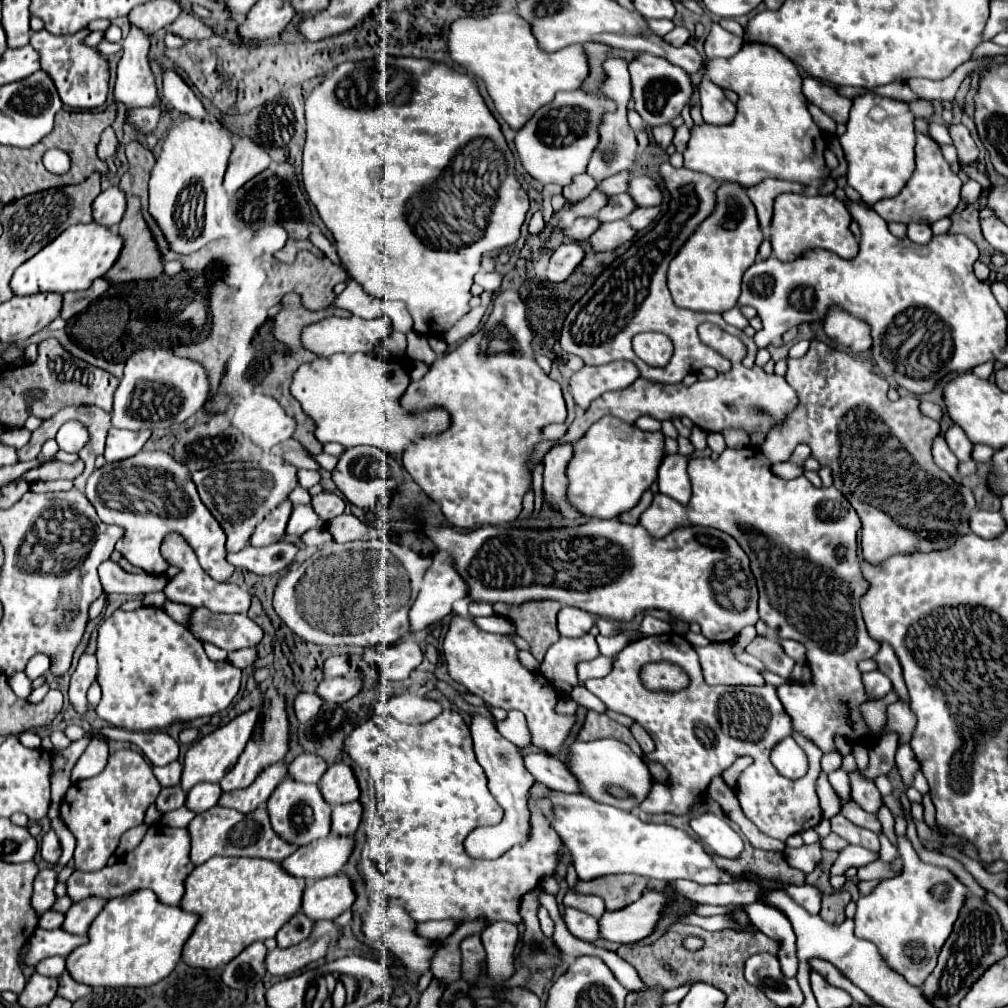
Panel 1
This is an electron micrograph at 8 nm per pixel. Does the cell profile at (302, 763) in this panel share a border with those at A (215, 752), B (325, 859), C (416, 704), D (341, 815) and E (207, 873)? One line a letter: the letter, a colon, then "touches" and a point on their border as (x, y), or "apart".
A: apart
B: apart
C: apart
D: apart
E: apart

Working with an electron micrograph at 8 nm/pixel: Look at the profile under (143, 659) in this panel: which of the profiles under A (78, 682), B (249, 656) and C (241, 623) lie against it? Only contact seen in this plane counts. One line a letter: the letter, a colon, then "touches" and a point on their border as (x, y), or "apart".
A: touches (97, 667)
B: touches (233, 664)
C: touches (195, 636)

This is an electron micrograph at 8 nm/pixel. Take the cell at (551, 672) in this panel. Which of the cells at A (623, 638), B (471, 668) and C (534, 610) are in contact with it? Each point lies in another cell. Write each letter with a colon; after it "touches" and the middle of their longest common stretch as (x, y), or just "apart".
A: touches (597, 645)
B: touches (544, 676)
C: touches (548, 648)

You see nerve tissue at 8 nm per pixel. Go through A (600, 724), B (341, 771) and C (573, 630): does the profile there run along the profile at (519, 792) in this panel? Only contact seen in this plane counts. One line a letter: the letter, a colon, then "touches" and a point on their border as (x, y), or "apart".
A: apart
B: apart
C: apart

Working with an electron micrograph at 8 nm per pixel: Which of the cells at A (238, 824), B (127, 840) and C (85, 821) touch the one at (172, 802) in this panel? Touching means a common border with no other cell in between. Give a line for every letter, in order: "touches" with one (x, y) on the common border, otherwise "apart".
A: apart
B: apart
C: touches (157, 796)

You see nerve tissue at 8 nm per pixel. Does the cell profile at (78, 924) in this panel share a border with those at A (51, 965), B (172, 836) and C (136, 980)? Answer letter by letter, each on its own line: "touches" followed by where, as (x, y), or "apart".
A: apart
B: touches (89, 898)
C: touches (94, 918)

